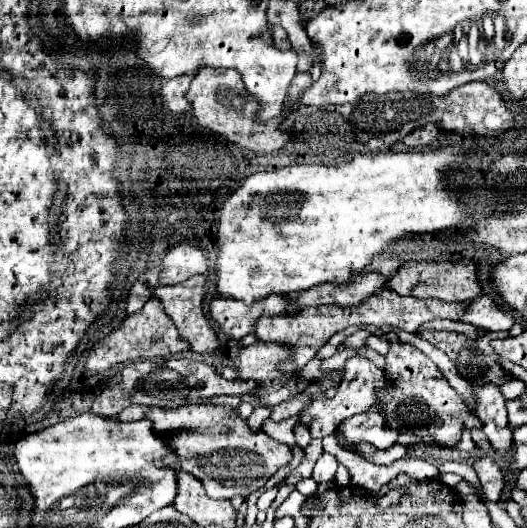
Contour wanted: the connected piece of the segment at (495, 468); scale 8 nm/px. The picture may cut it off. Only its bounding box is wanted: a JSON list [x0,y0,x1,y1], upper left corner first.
[472,456,504,502]

